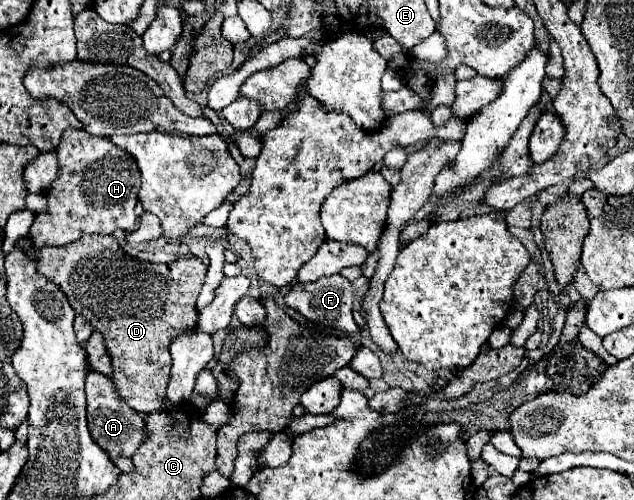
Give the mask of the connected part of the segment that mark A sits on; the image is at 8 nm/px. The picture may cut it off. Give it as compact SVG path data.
M94 370L86 376L86 402L88 402L88 428L94 438L94 442L108 454L108 458L114 462L116 458L132 458L136 450L140 448L140 442L146 438L146 426L144 418L132 410L120 394L116 394L116 386L110 376L96 374Z

